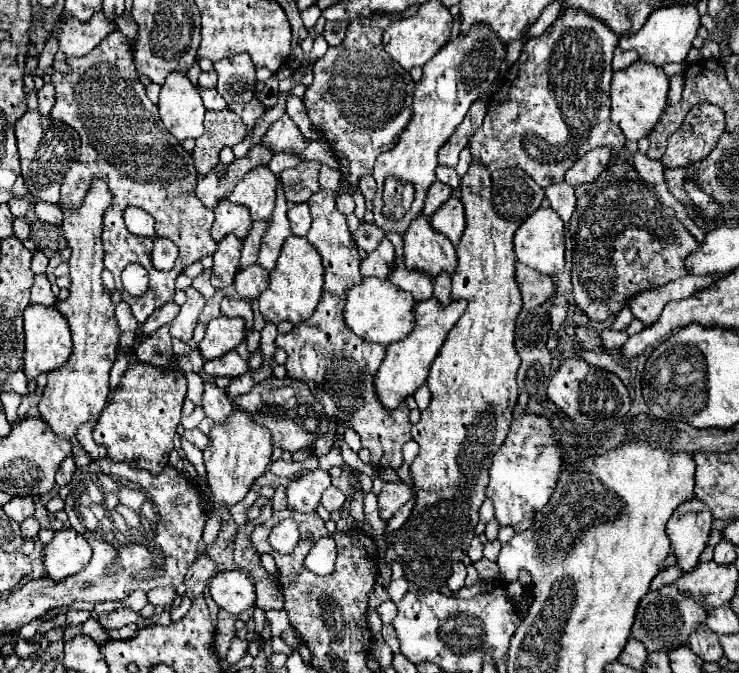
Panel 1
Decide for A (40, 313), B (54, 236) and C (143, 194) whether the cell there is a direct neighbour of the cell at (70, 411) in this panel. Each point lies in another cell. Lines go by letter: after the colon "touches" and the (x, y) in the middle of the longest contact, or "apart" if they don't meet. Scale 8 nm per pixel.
A: touches (70, 337)
B: touches (63, 235)
C: touches (102, 214)

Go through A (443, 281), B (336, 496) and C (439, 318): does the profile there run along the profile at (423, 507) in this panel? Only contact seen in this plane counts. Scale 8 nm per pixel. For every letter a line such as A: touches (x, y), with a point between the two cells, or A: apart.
A: touches (450, 289)
B: apart
C: touches (447, 335)

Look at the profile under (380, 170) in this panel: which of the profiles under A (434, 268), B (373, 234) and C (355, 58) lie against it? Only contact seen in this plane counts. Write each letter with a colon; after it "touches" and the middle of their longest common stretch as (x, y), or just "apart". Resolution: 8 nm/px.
A: touches (411, 223)
B: touches (379, 227)
C: touches (401, 133)

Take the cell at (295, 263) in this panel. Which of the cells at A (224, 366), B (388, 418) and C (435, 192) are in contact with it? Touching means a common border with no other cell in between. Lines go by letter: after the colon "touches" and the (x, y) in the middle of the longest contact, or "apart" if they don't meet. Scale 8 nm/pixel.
A: apart
B: touches (323, 279)
C: apart

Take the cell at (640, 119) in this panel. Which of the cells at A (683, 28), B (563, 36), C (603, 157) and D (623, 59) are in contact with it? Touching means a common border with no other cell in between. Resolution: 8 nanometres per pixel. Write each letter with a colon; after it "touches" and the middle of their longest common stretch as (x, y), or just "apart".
A: touches (650, 63)
B: touches (609, 110)
C: apart
D: touches (627, 67)

